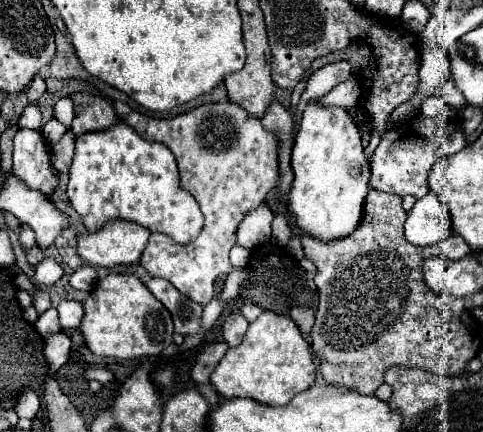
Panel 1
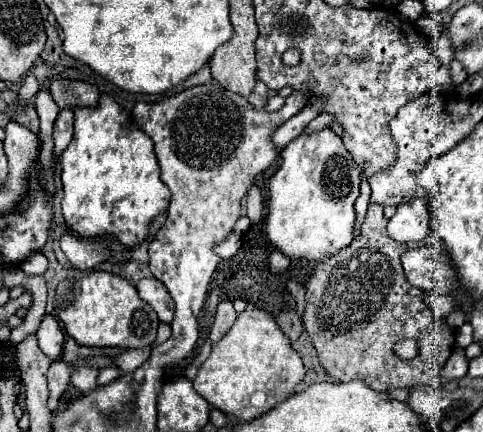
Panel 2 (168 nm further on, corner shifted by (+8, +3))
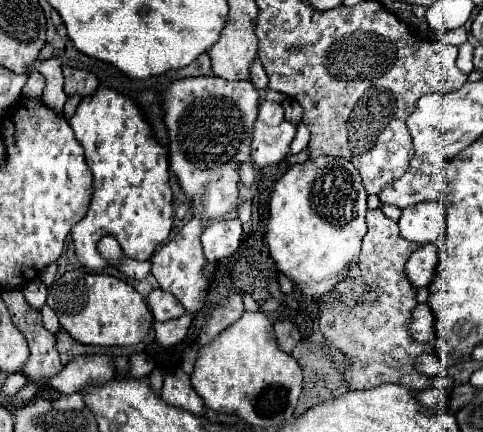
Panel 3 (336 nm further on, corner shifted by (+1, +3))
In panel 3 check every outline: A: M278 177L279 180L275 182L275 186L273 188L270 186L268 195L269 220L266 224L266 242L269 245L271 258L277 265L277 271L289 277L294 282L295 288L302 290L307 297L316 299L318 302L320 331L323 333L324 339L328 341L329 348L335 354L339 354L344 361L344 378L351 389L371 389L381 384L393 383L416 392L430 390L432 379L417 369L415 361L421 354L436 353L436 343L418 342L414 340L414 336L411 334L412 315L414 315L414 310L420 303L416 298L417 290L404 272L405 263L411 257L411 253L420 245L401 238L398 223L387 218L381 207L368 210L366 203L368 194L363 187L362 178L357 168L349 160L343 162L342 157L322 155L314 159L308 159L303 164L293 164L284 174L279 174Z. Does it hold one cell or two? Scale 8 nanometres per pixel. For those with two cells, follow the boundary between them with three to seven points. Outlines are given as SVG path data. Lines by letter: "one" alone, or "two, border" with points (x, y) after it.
A: two, border (367, 208), (366, 231), (361, 240), (356, 263), (342, 279), (316, 299)

